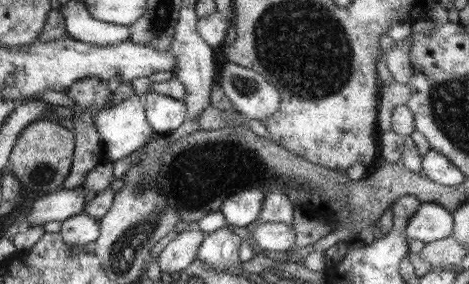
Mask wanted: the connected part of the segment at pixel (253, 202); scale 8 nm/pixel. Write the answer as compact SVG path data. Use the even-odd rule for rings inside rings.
M248 188L225 199L219 211L229 226L245 227L261 215L265 193L259 189Z

